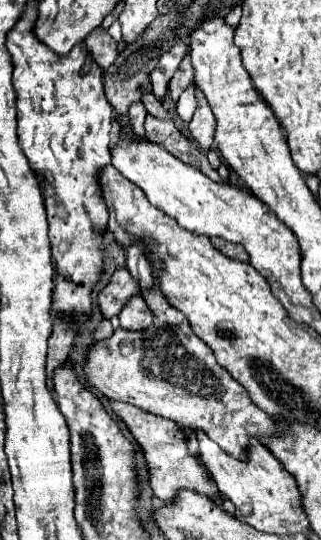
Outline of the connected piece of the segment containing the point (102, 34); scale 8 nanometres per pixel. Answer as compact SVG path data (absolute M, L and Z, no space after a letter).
M96 27L86 39L84 39L86 47L90 49L94 61L102 67L108 69L108 65L114 63L118 49L116 49L116 41L110 37L110 33L104 27Z

